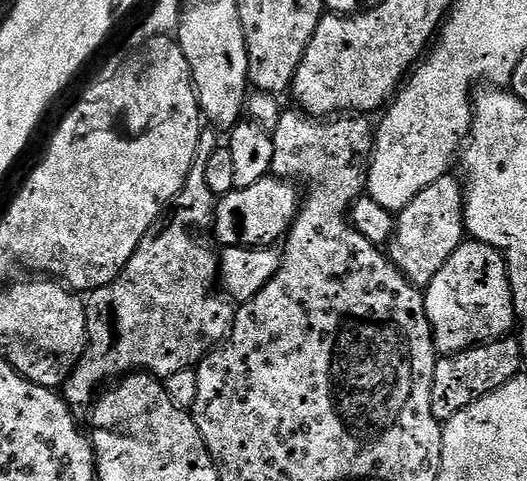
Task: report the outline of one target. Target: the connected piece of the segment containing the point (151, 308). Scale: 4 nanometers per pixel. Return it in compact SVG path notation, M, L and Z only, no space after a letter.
M212 130L201 131L190 174L180 193L172 199L164 215L154 222L154 226L150 226L142 242L138 242L138 250L134 250L130 262L126 262L118 278L96 289L87 297L88 348L82 354L70 378L62 386L62 395L69 408L91 409L107 380L115 381L141 370L149 376L167 378L178 374L178 370L183 368L195 369L232 331L233 301L214 287L218 280L217 253L212 253L202 241L196 240L195 234L192 233L192 228L204 228L207 224L209 227L214 220L217 197L212 195L210 186L206 186L206 167L207 160L220 146L220 140L217 140L215 135L217 136L217 133Z

